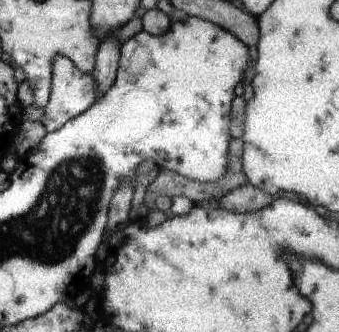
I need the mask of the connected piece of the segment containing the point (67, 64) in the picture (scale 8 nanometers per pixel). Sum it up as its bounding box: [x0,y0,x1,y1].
[41,55,97,133]

